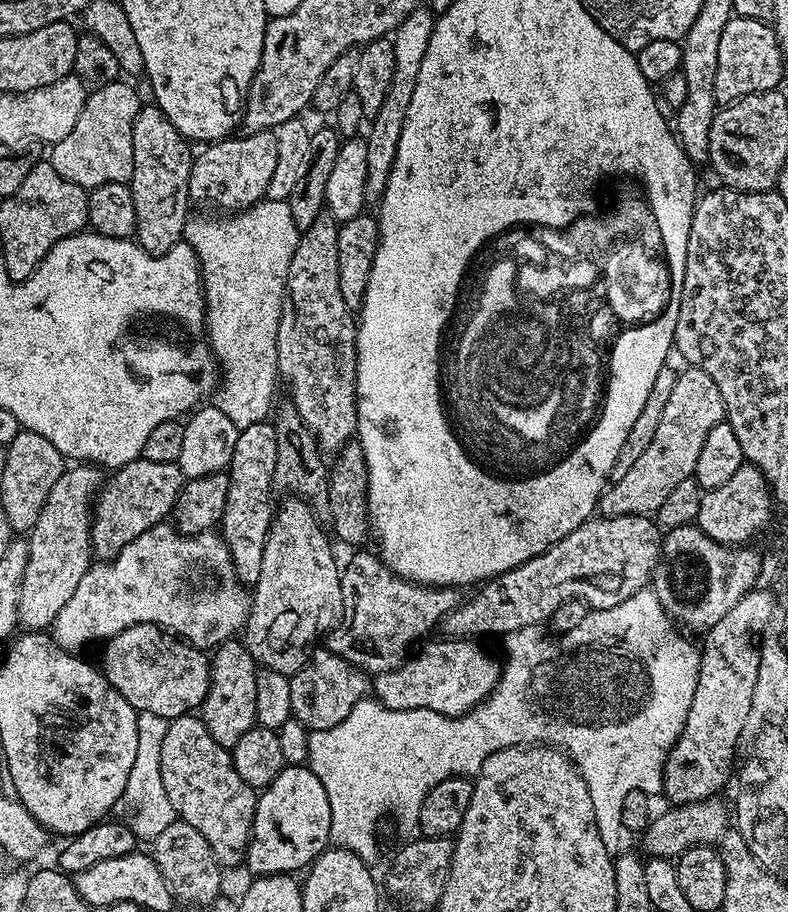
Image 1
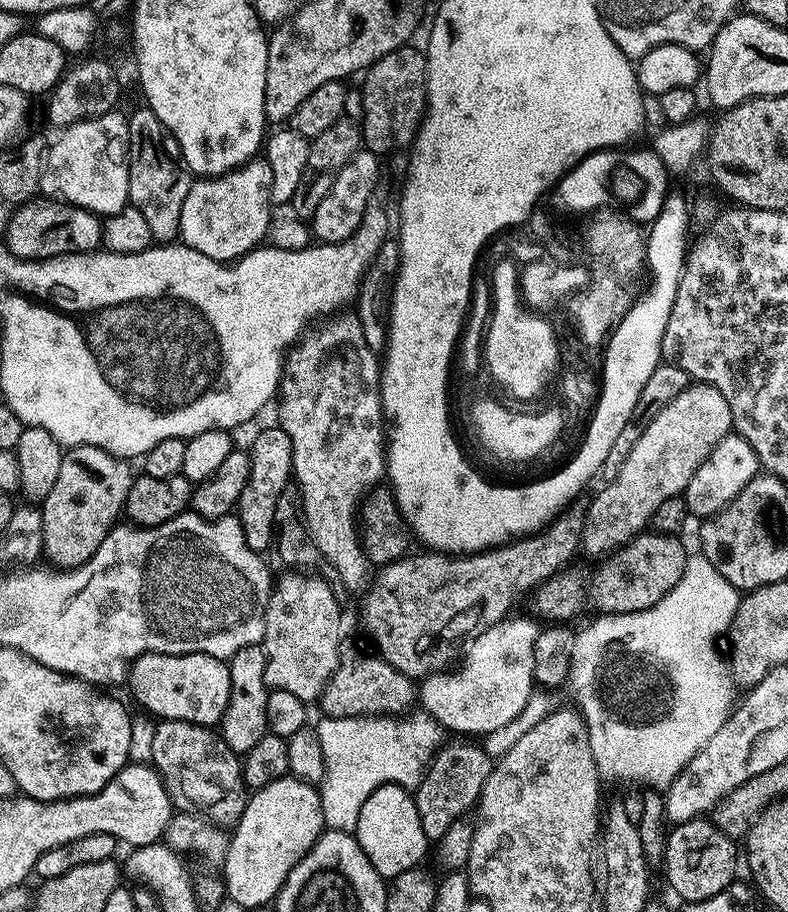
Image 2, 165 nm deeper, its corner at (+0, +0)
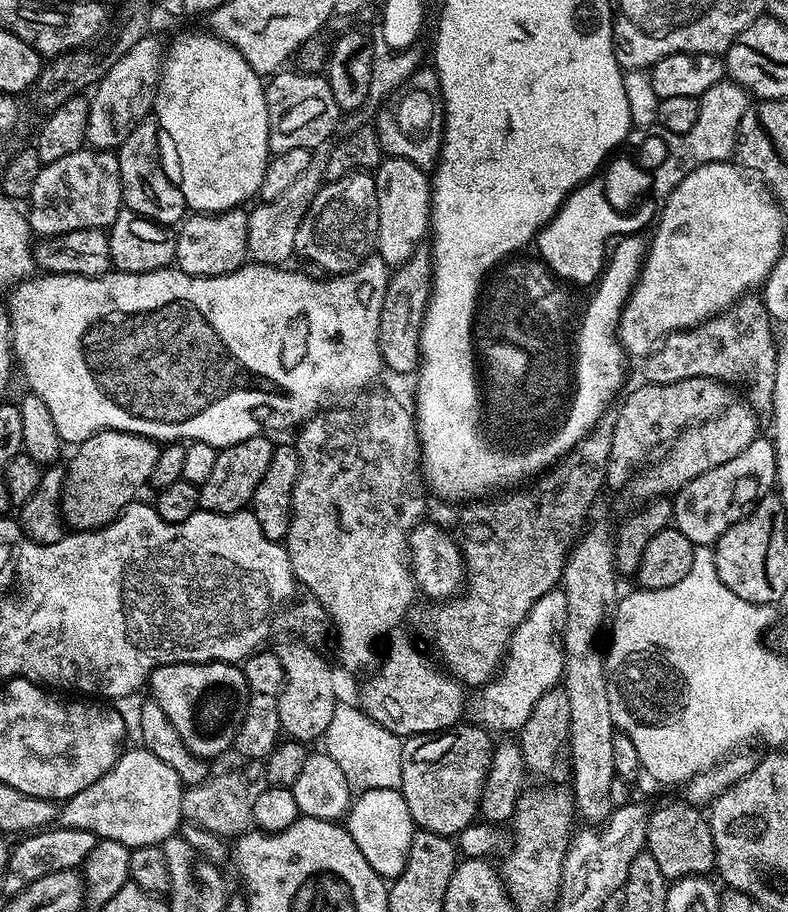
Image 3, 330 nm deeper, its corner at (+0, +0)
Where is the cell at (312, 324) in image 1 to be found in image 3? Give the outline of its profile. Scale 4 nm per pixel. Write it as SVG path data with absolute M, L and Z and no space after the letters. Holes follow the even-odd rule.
M369 395L361 408L357 406L336 406L331 410L325 410L310 420L305 420L299 429L300 437L294 440L294 447L300 459L300 473L294 486L292 495L292 521L286 537L288 557L292 563L292 573L297 581L309 588L311 599L316 600L327 610L331 623L334 625L334 640L340 647L340 660L352 672L360 672L377 663L376 643L383 641L389 634L397 631L400 624L405 623L410 609L413 607L412 599L418 596L416 577L412 575L412 561L408 553L408 539L416 525L425 519L424 516L424 492L426 493L426 481L422 475L422 457L420 454L420 434L417 427L417 418L400 400L392 396Z

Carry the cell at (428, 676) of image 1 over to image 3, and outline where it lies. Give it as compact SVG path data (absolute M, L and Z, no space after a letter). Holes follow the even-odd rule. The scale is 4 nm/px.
M553 590L542 594L538 602L526 614L526 618L516 627L510 645L510 655L502 665L496 679L485 684L470 700L470 716L489 733L519 733L520 727L530 718L538 698L551 688L557 687L564 679L564 627L568 617L566 594L563 590Z

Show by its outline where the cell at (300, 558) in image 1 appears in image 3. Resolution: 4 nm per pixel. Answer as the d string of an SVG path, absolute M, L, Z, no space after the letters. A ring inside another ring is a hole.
M307 642L284 644L278 648L278 655L284 671L284 689L278 702L280 731L285 737L301 742L319 741L334 718L338 703L336 697L336 676L330 665L324 661L323 651Z

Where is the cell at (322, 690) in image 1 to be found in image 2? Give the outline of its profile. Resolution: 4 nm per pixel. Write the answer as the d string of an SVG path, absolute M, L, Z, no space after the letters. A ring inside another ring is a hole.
M348 642L340 645L340 664L334 670L334 674L328 679L328 685L321 694L318 707L324 711L325 717L330 716L388 716L391 718L400 718L409 711L411 704L415 705L418 700L418 688L414 683L413 677L402 674L390 666L384 657L379 654L373 654L371 651L360 653L354 645Z

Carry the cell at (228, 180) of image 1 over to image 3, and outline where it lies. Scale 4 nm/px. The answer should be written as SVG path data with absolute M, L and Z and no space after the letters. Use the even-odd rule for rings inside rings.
M243 207L229 212L189 215L176 232L175 267L191 276L221 276L244 267L249 259L248 215Z

